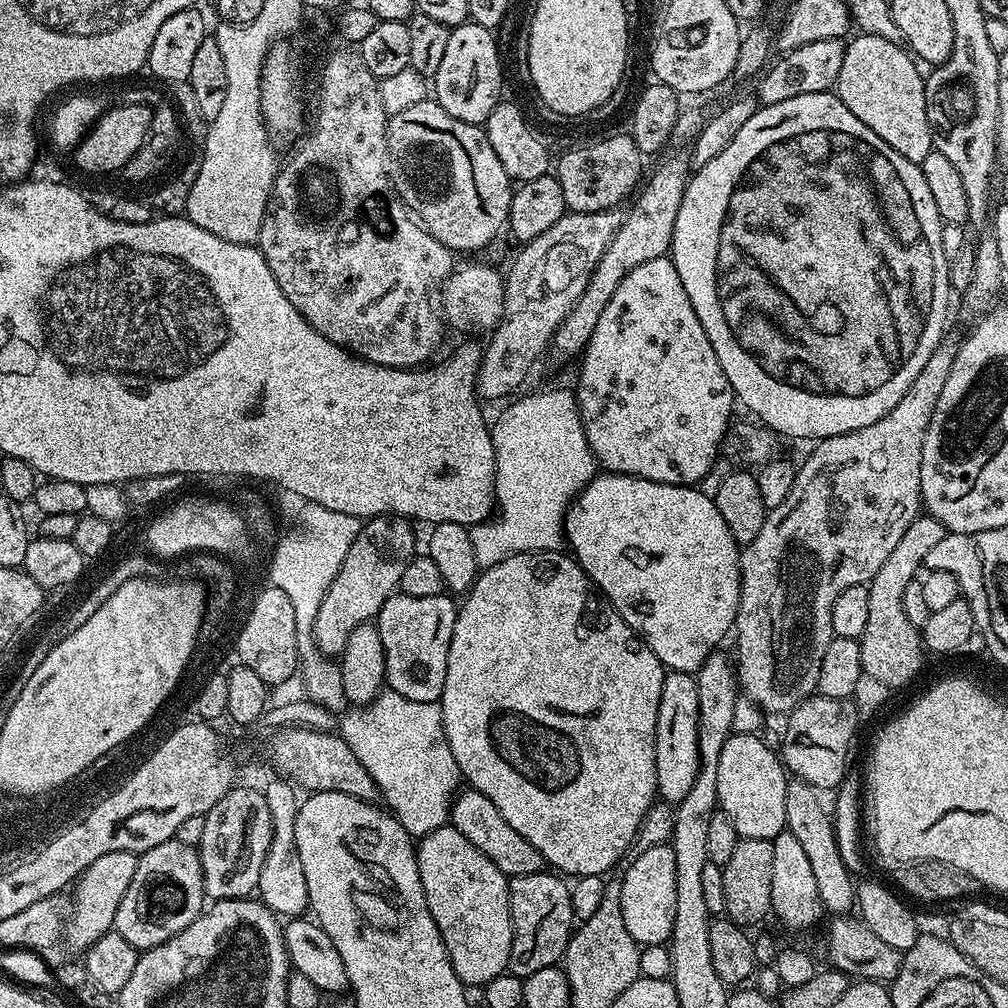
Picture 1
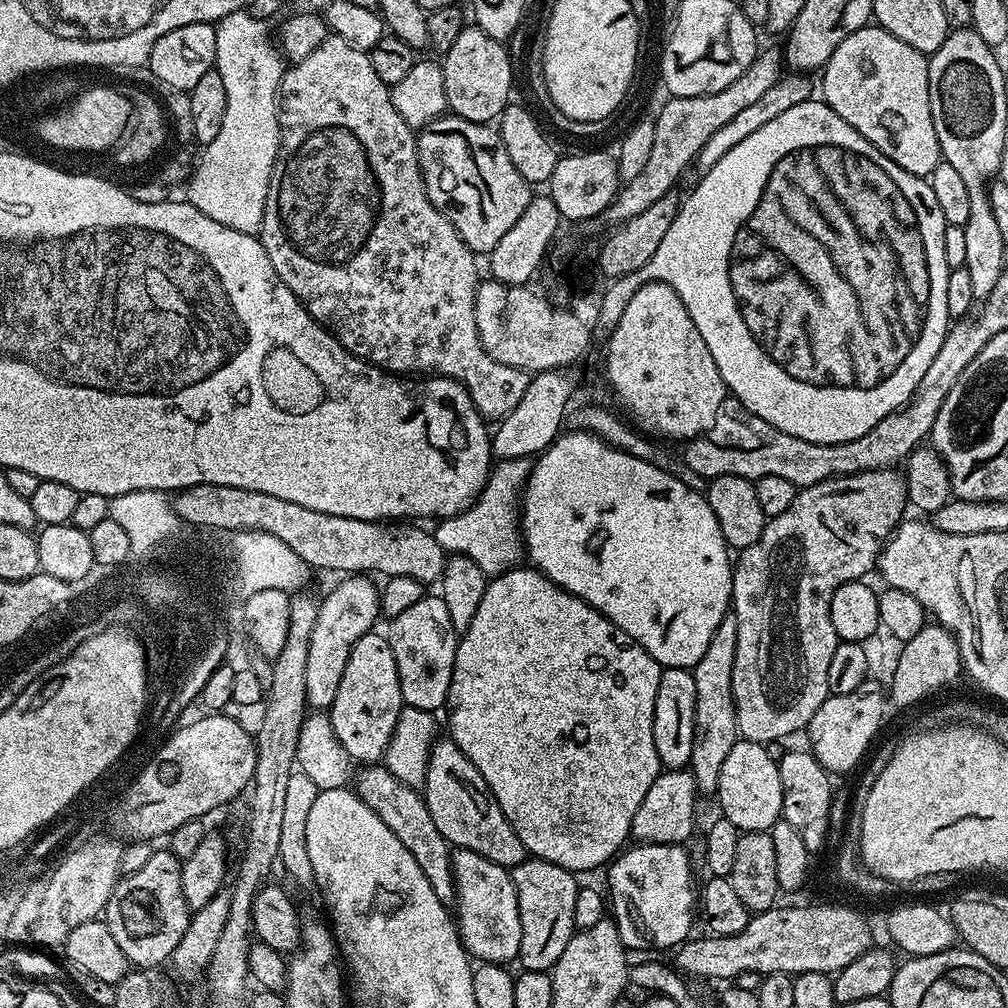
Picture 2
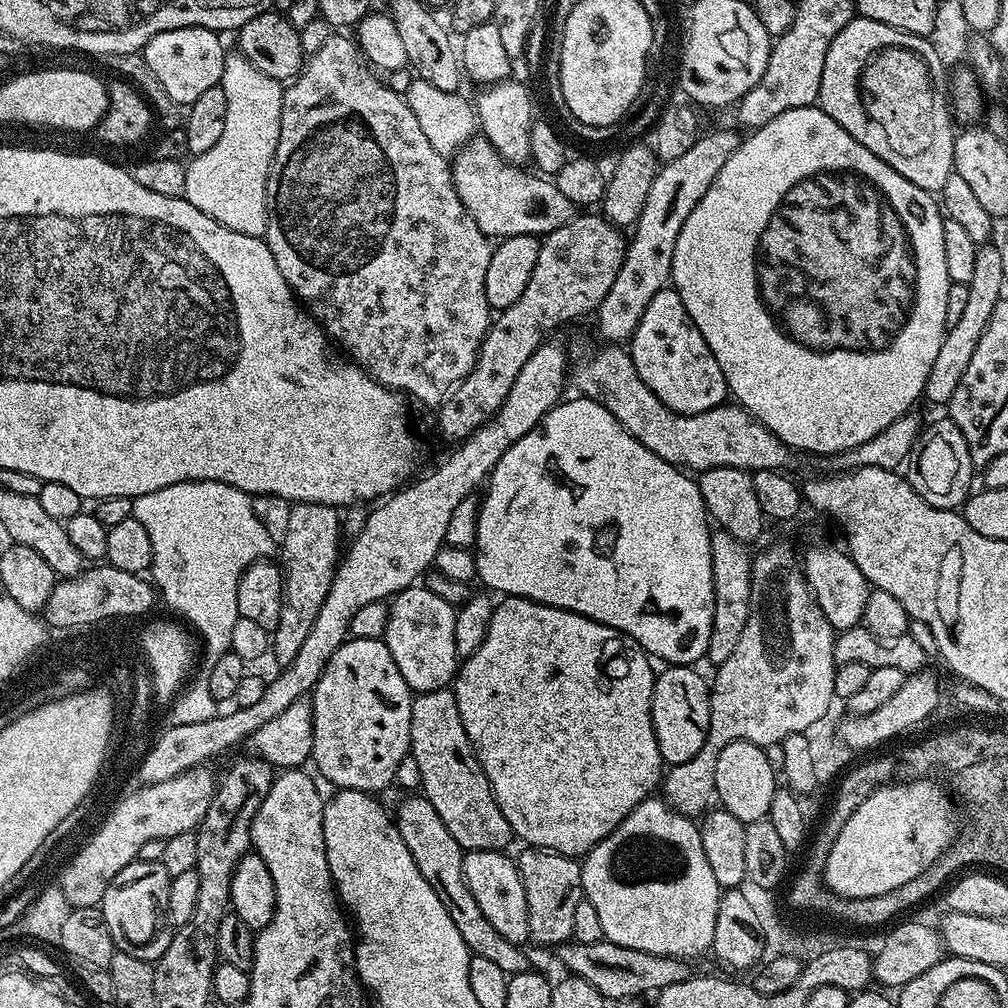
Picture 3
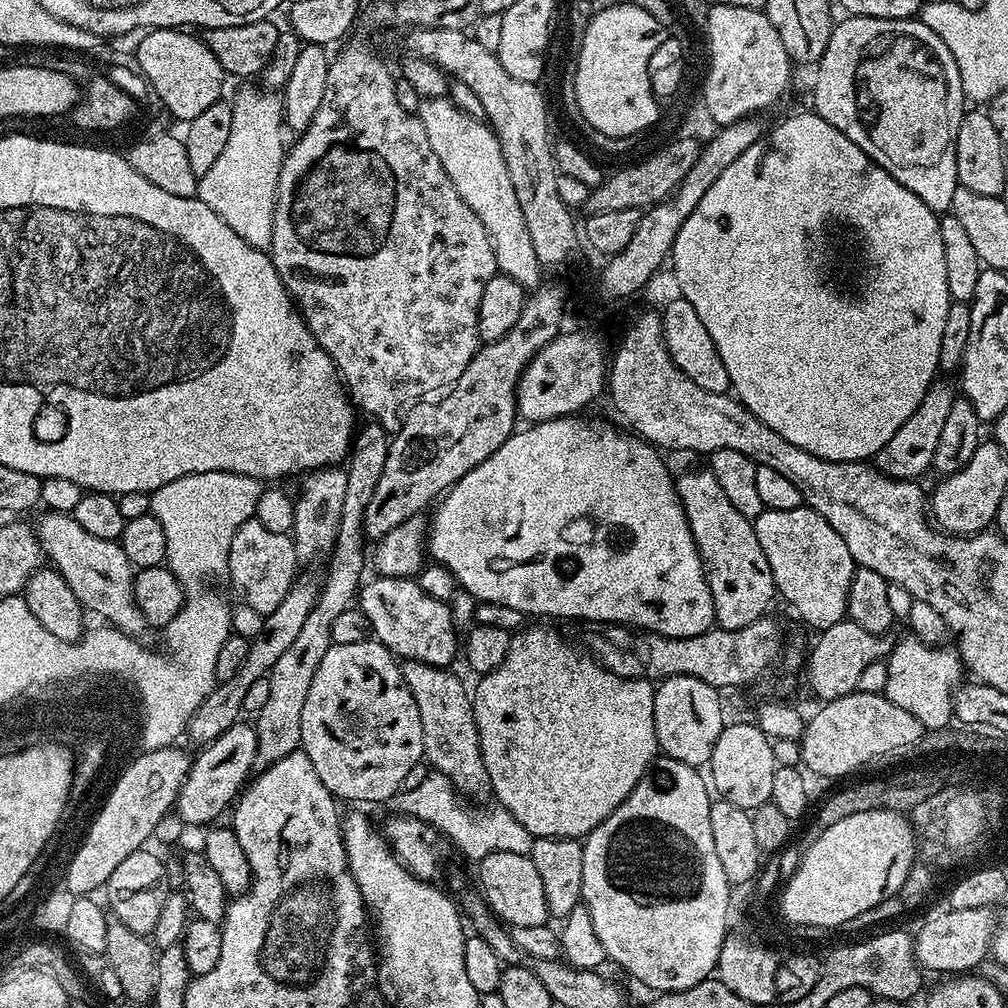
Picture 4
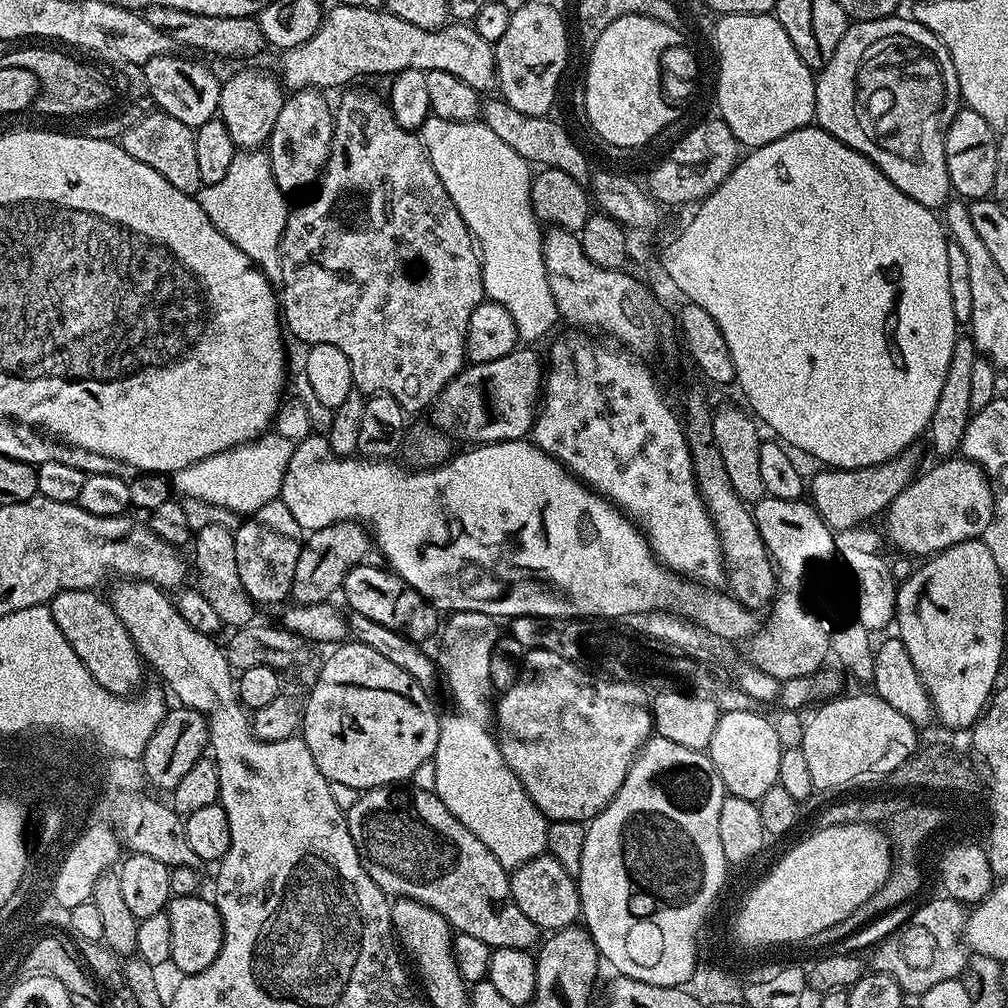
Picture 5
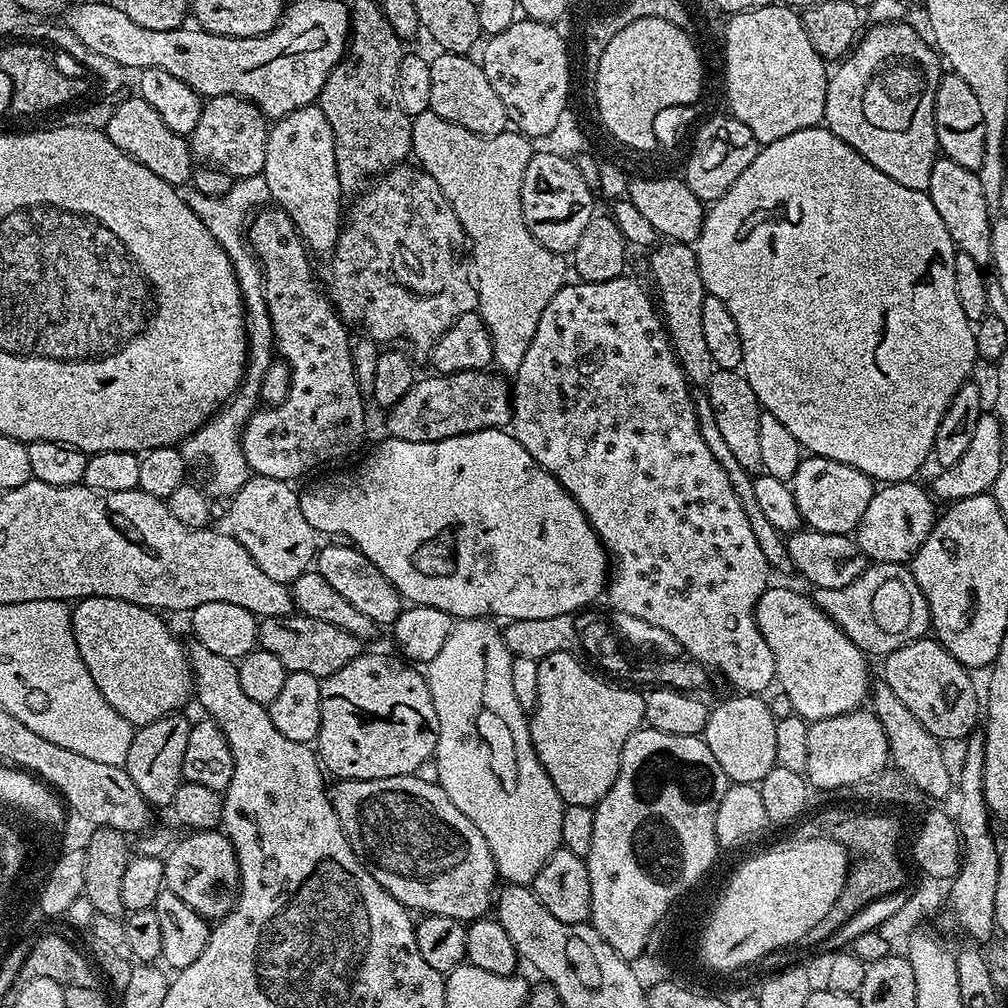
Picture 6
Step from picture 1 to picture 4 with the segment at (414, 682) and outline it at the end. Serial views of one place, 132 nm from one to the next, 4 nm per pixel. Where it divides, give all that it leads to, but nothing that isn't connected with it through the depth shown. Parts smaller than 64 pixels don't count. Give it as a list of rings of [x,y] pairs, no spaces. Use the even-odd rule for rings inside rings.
[[[377,575],[375,579],[369,579],[358,593],[358,606],[370,622],[372,636],[385,644],[393,656],[401,661],[413,660],[448,668],[451,660],[458,656],[458,624],[454,619],[454,612],[438,597],[419,588],[415,579],[382,575]]]

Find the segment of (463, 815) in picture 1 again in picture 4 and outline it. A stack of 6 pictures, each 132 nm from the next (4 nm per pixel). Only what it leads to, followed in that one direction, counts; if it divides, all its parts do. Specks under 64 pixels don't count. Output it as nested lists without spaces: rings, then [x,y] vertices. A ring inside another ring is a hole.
[[[405,660],[400,664],[406,686],[418,706],[422,720],[424,760],[445,776],[457,793],[476,792],[486,784],[484,759],[480,749],[480,732],[474,722],[470,688],[448,668],[430,666],[426,662]]]

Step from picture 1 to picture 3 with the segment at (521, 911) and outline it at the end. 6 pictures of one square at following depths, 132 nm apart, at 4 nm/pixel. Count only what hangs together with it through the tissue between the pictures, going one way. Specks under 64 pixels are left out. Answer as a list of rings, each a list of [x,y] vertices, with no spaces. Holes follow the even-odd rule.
[[[528,846],[523,850],[525,852],[521,856],[515,857],[515,862],[522,878],[522,886],[526,890],[531,943],[549,946],[569,943],[574,930],[574,910],[578,907],[578,902],[585,899],[580,873],[581,861],[557,852],[547,852],[544,848]]]

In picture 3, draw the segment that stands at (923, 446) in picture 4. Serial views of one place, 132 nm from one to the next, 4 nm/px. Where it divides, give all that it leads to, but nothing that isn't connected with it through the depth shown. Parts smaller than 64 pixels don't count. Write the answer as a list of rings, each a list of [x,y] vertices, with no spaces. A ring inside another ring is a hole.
[[[992,242],[977,247],[974,258],[974,278],[970,278],[968,293],[966,294],[966,307],[962,318],[953,328],[947,329],[944,334],[942,346],[938,346],[938,358],[934,358],[934,366],[930,366],[930,374],[926,378],[923,399],[932,404],[947,405],[952,399],[954,390],[958,390],[958,382],[962,382],[962,374],[966,374],[966,366],[970,366],[970,357],[978,347],[978,338],[986,330],[990,322],[990,314],[994,314],[994,306],[1000,299],[1000,292],[1006,284],[1006,277],[1002,274],[1002,254],[999,247]]]

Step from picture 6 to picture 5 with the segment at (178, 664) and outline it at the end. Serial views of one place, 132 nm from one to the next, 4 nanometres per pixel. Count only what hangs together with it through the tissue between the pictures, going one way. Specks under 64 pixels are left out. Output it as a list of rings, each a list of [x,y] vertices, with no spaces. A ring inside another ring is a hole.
[[[75,588],[59,592],[53,600],[50,601],[52,617],[62,630],[66,642],[78,654],[78,658],[90,670],[90,674],[106,690],[110,690],[115,696],[127,697],[144,680],[146,665],[141,659],[140,652],[134,646],[126,626],[114,614],[111,603],[104,600],[95,591],[86,588]]]

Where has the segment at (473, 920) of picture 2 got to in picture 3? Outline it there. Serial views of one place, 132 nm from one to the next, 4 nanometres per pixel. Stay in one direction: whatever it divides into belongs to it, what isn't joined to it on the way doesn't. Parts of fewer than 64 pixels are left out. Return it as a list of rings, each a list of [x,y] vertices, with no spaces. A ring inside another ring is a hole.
[[[465,851],[464,877],[470,886],[470,894],[474,894],[474,902],[478,902],[482,914],[490,918],[490,926],[494,926],[494,930],[498,930],[506,942],[527,945],[530,940],[530,922],[526,910],[526,890],[522,886],[515,859],[504,852]]]

